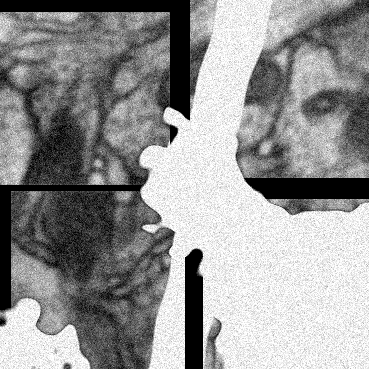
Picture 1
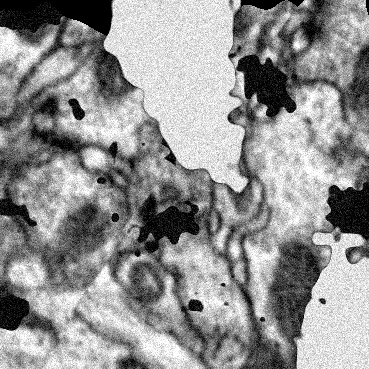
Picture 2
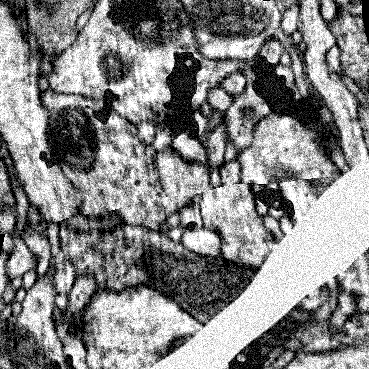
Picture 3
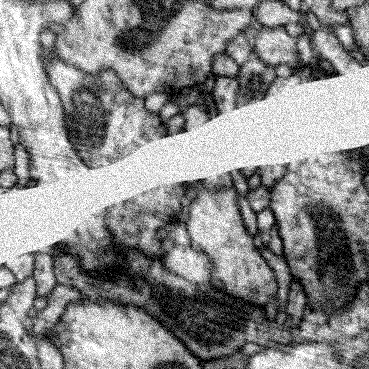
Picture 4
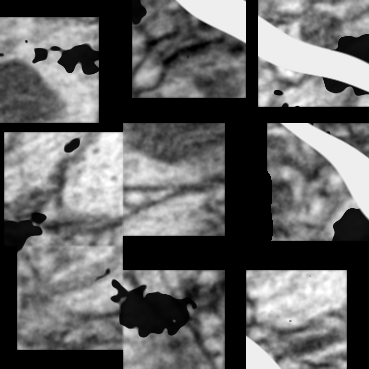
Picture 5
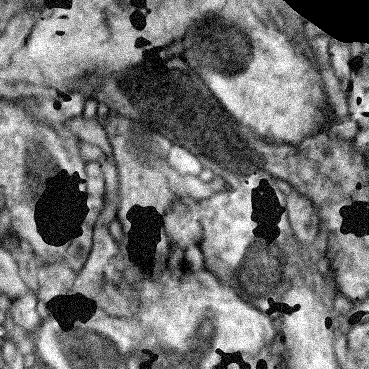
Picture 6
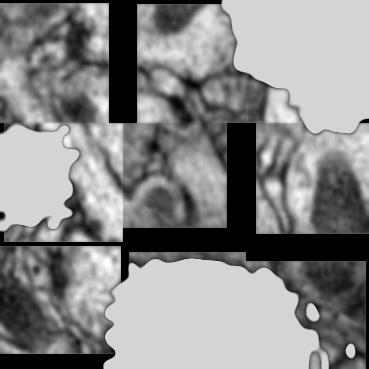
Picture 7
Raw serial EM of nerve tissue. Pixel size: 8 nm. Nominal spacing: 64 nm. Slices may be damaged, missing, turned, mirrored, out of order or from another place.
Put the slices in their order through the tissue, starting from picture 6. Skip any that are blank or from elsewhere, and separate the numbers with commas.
6, 1, 3, 4, 7, 5, 2

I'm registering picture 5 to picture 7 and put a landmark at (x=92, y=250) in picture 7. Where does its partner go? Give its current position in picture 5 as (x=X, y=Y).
(x=72, y=191)

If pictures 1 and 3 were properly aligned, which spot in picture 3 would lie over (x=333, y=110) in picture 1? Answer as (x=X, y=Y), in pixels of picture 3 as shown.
(x=117, y=49)

